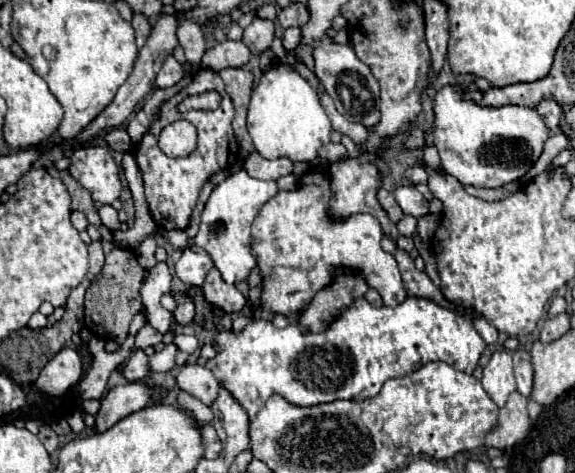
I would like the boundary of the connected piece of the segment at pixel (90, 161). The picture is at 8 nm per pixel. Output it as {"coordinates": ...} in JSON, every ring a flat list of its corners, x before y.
{"coordinates":[[79,148,71,154,69,172,101,204,111,204,121,194,119,168,107,148]]}

